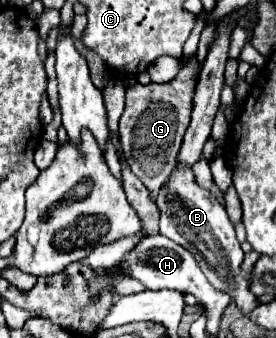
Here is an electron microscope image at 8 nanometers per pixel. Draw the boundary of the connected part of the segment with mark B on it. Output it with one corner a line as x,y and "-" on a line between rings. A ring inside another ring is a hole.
178,164
170,180
164,184
164,190
166,190
166,202
162,202
162,196
156,196
156,206
160,210
160,234
188,248
188,252
196,256
196,262
200,264
210,284
230,294
236,306
240,306
244,314
250,314
258,302
256,302
256,296
248,290
250,280
244,278
240,272
244,252
236,240
234,224
228,220
224,206
208,190
196,184
196,178
190,166

